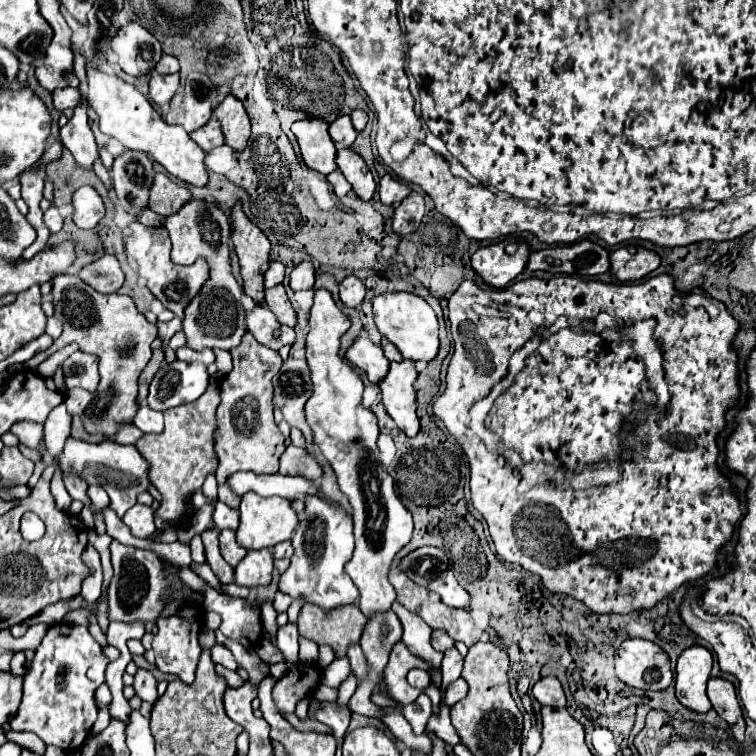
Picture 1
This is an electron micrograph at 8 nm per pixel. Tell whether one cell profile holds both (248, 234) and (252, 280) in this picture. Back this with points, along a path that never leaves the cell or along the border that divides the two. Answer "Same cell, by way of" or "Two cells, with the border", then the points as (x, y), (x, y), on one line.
Same cell, by way of (246, 256)

